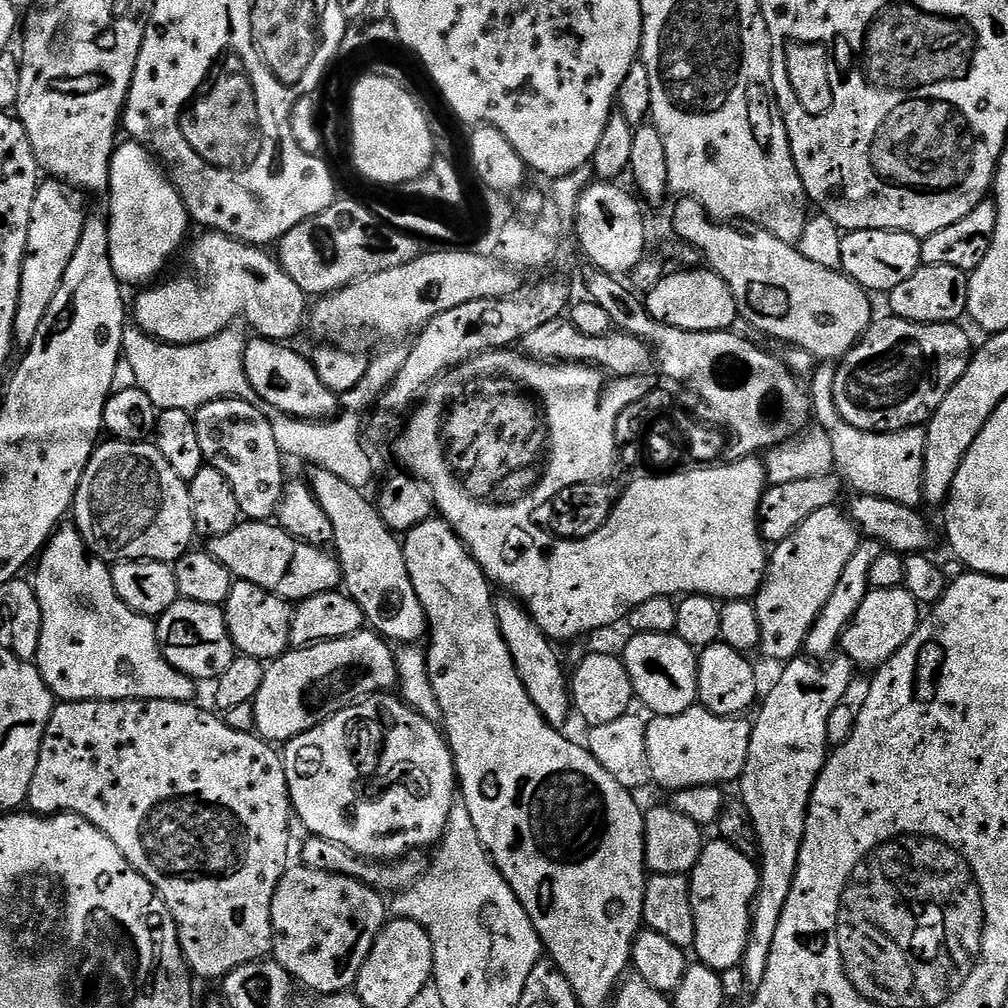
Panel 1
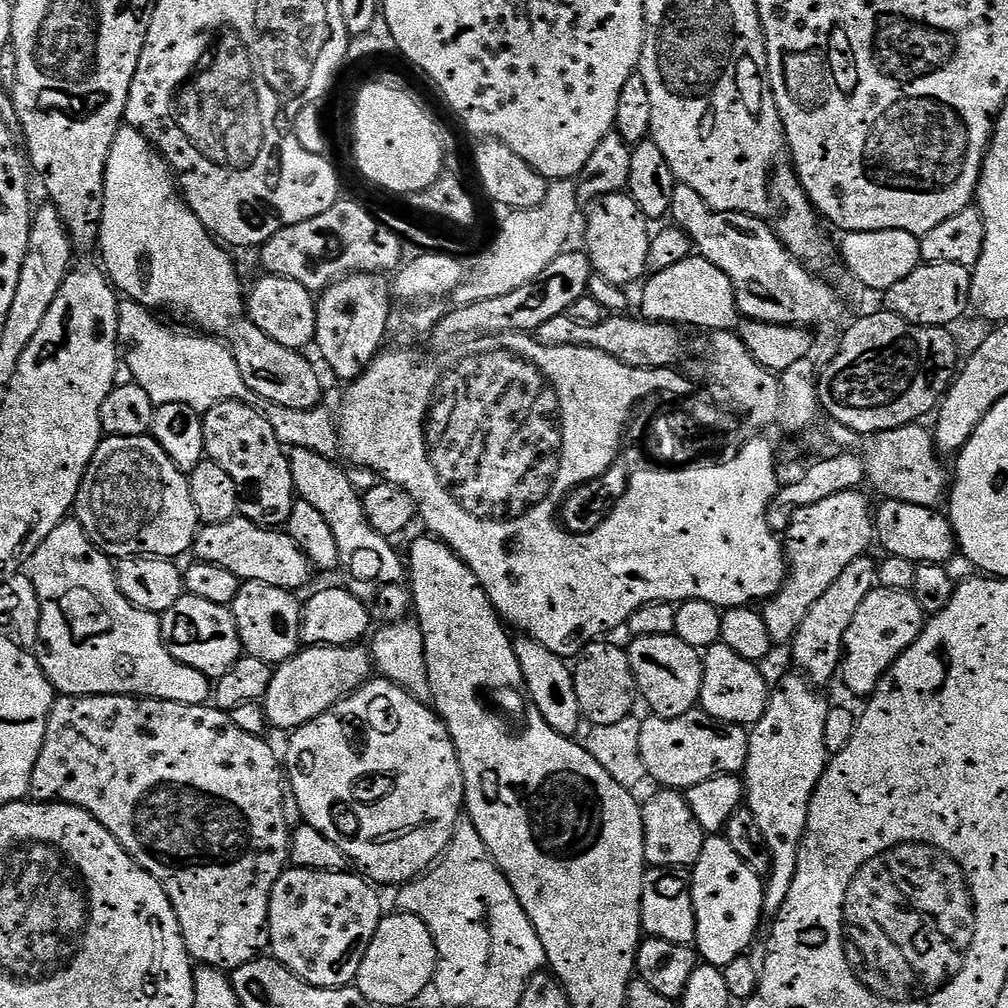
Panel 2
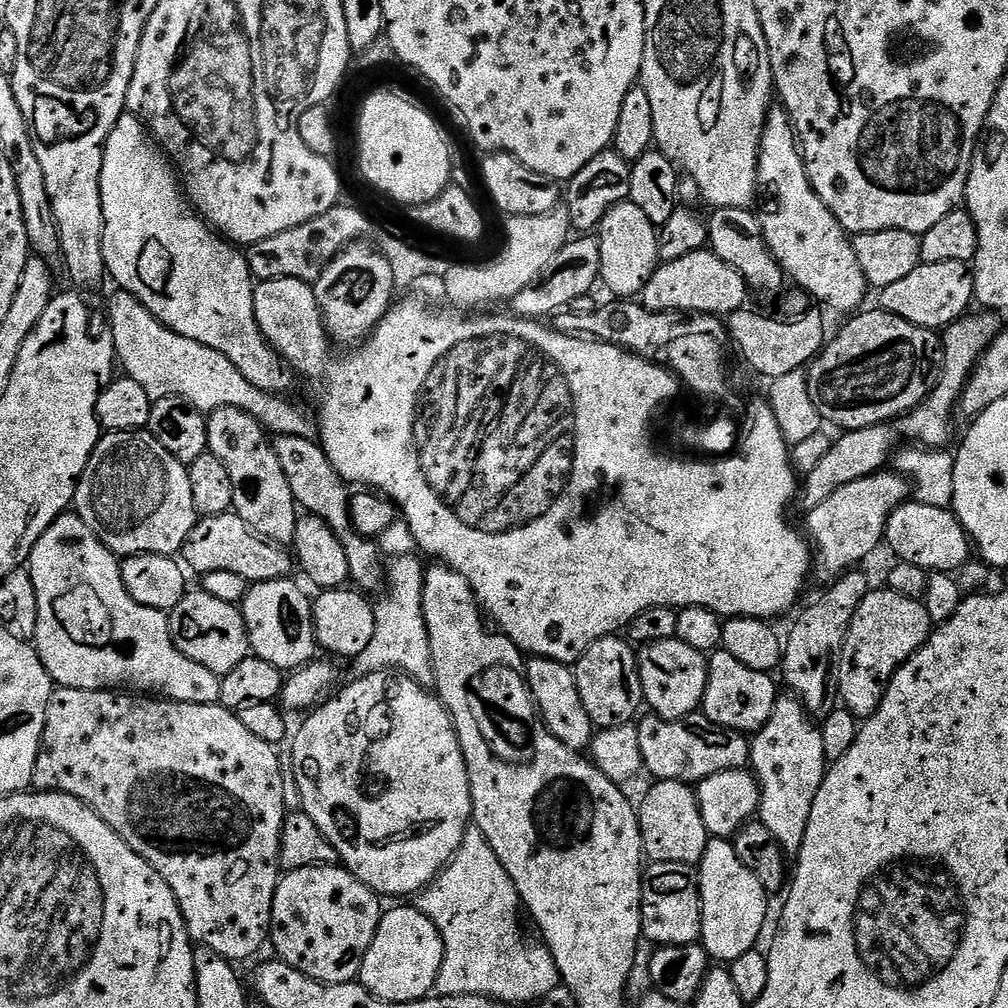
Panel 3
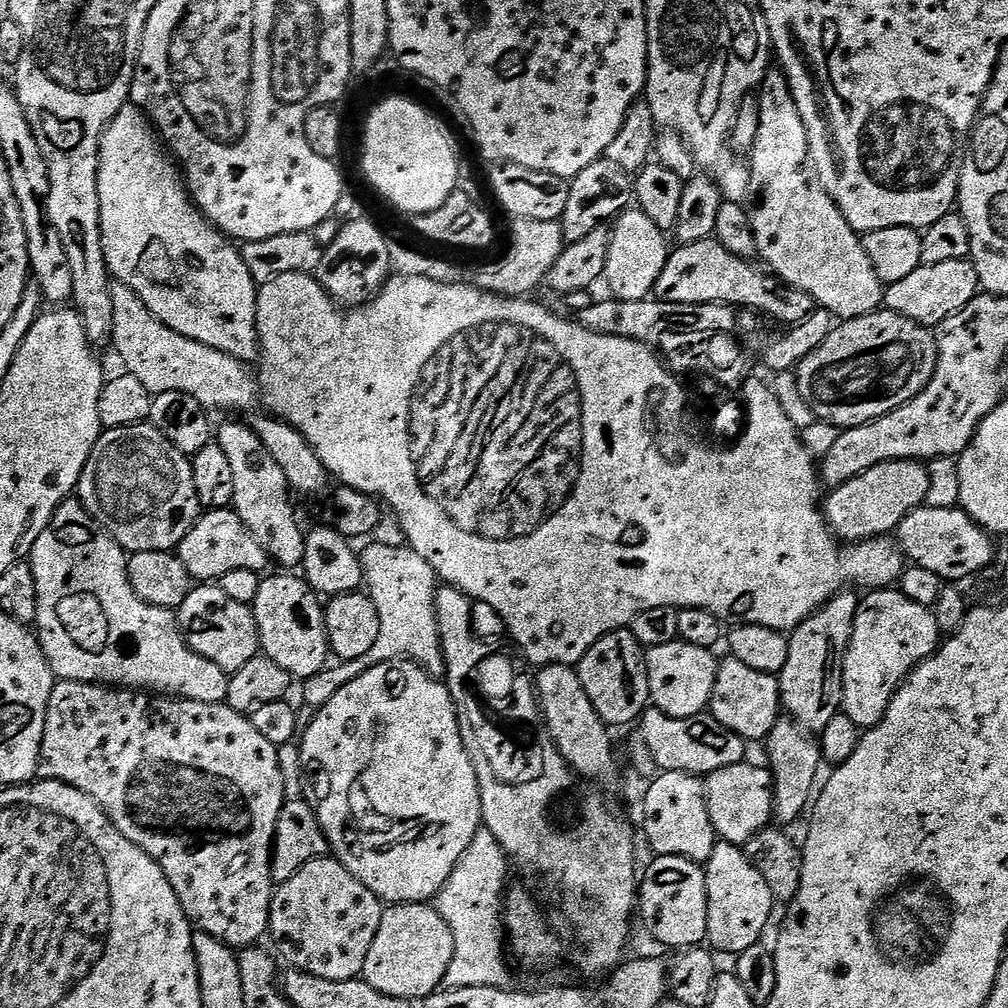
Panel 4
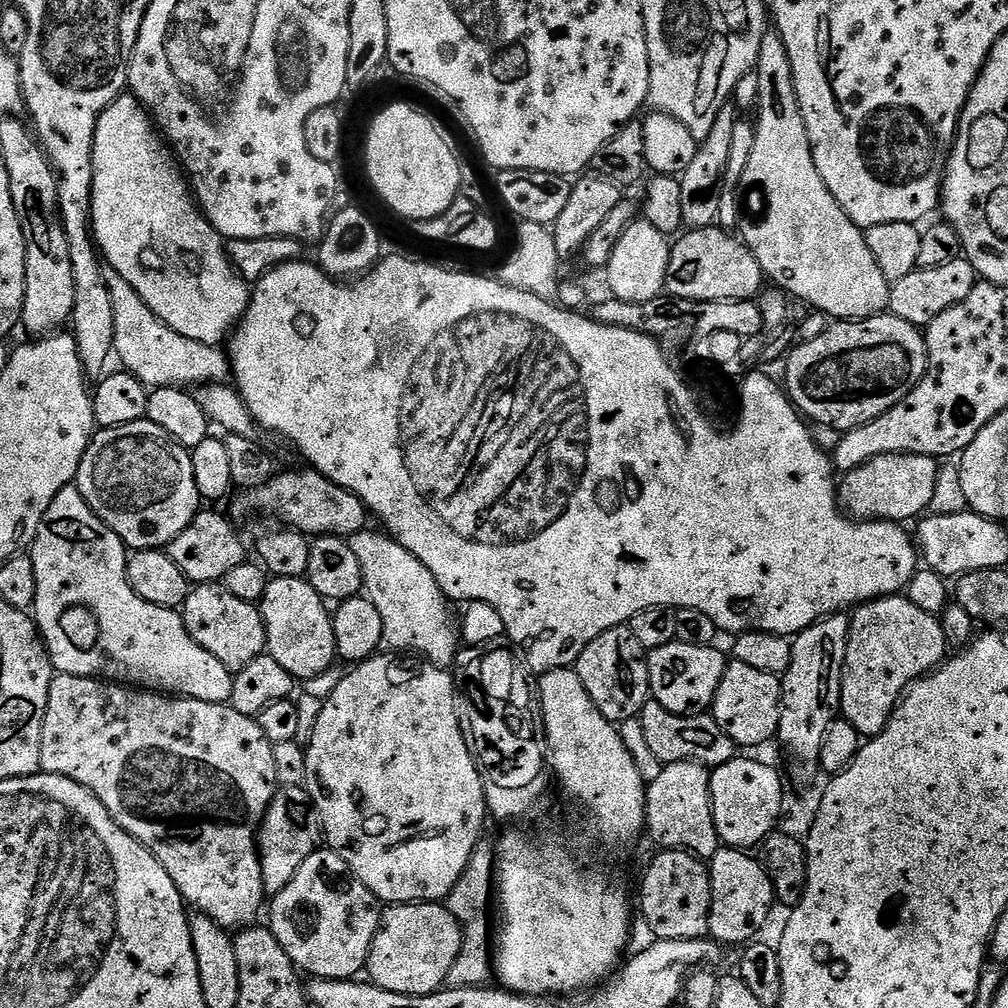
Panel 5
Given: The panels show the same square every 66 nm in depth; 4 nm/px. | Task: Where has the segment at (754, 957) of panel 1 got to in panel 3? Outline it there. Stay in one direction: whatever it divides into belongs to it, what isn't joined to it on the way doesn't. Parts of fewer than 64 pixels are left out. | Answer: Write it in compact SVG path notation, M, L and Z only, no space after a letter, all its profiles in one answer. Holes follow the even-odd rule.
M784 694L779 697L774 706L774 714L770 714L770 722L766 722L766 726L762 726L760 731L755 733L750 740L750 768L758 777L760 782L760 810L758 813L759 823L766 826L766 830L770 830L770 834L774 834L774 838L778 838L778 842L782 846L785 856L795 858L800 854L800 847L802 846L802 838L806 838L806 826L810 822L810 806L814 806L814 798L818 794L818 790L824 781L824 774L829 767L829 760L822 750L822 734L820 733L820 724L810 715L804 703L796 699L791 694Z

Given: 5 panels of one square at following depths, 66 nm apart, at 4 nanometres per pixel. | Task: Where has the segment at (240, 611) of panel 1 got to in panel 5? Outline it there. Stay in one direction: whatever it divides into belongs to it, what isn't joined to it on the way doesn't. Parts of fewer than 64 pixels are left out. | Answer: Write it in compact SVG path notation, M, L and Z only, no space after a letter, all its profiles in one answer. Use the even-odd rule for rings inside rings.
M281 576L269 579L266 594L258 607L264 616L267 655L272 656L274 662L280 663L297 681L314 678L322 674L322 670L337 663L336 639L329 605L307 579Z

